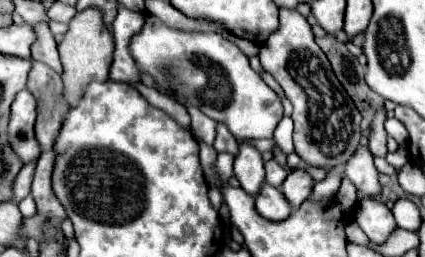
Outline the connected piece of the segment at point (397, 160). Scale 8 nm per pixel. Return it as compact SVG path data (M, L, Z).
M400 146L396 152L388 152L386 154L386 160L390 160L390 166L394 166L396 170L400 170L406 162L408 162L408 150L406 150L406 146Z

